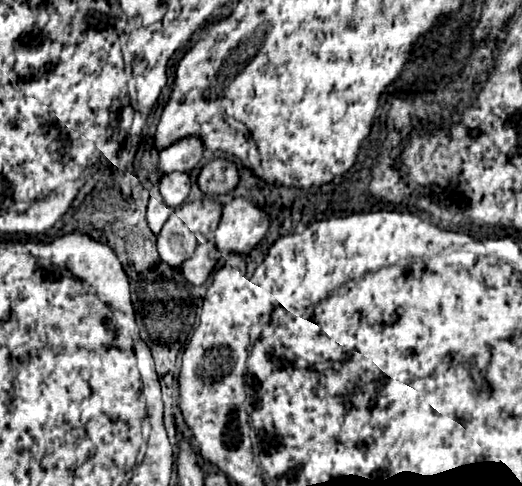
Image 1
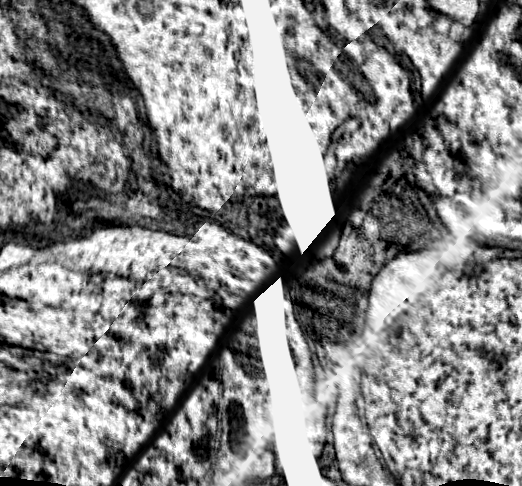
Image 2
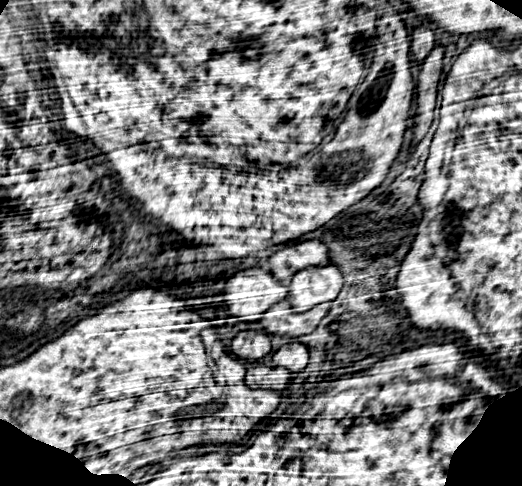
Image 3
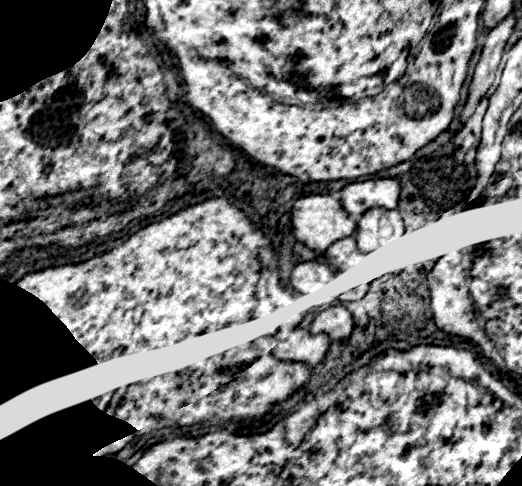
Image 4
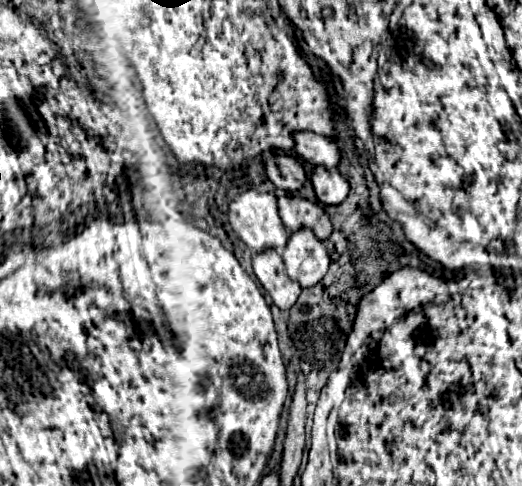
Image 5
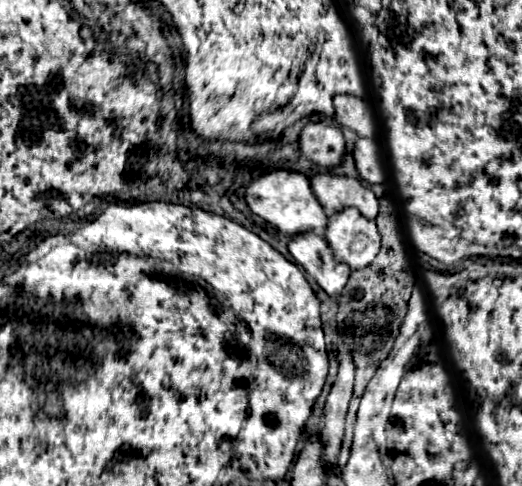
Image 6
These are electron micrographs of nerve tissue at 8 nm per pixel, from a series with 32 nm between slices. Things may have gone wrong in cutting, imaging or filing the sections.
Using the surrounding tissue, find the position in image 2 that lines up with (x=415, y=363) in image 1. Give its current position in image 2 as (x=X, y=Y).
(x=116, y=347)

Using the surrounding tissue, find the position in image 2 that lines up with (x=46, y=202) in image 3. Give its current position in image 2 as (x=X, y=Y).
(x=38, y=168)

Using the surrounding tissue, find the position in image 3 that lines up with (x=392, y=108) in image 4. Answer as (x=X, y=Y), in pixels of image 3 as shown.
(x=304, y=177)

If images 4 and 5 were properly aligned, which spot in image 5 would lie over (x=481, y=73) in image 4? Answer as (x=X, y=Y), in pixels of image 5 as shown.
(x=292, y=442)

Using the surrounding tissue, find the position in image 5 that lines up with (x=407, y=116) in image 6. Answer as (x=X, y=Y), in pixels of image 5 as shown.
(x=416, y=120)

